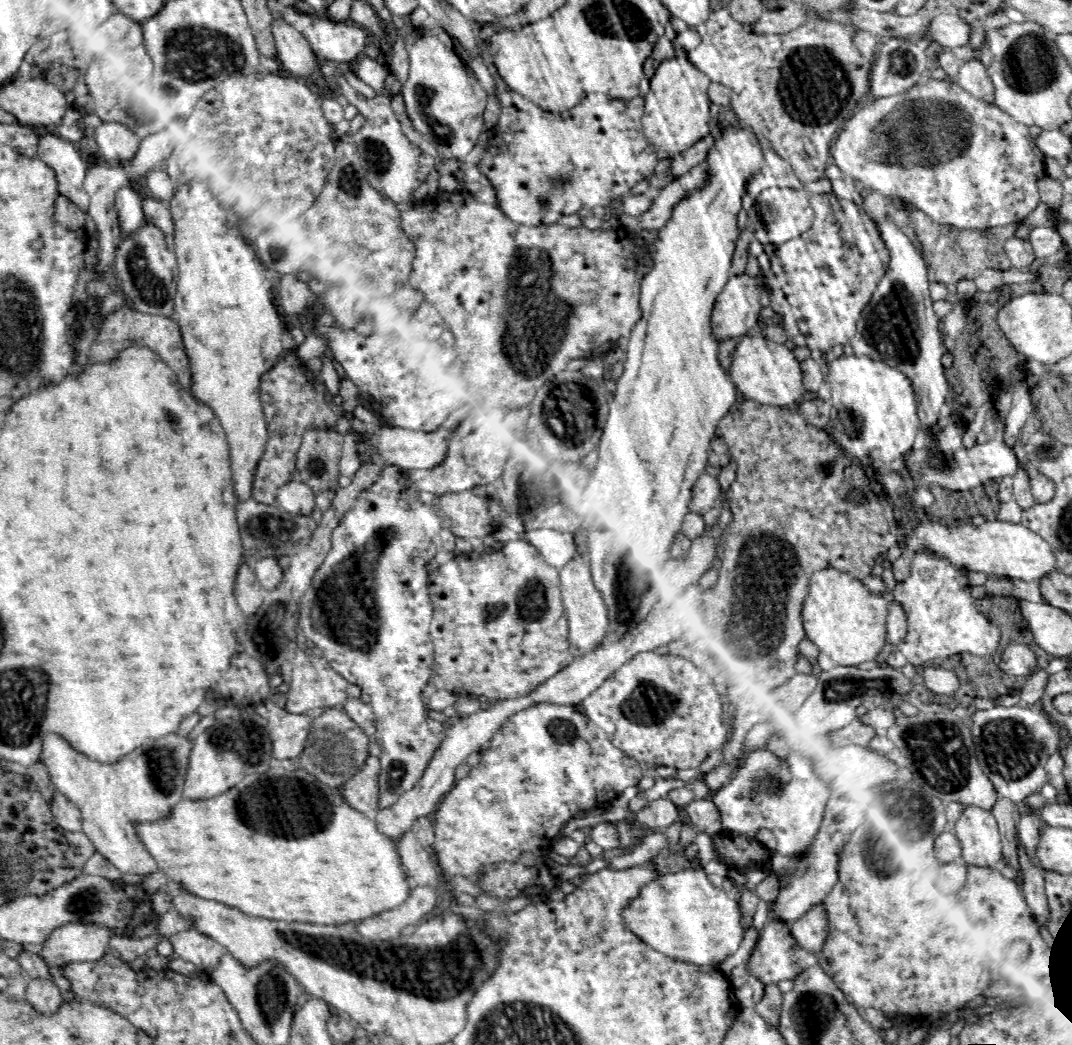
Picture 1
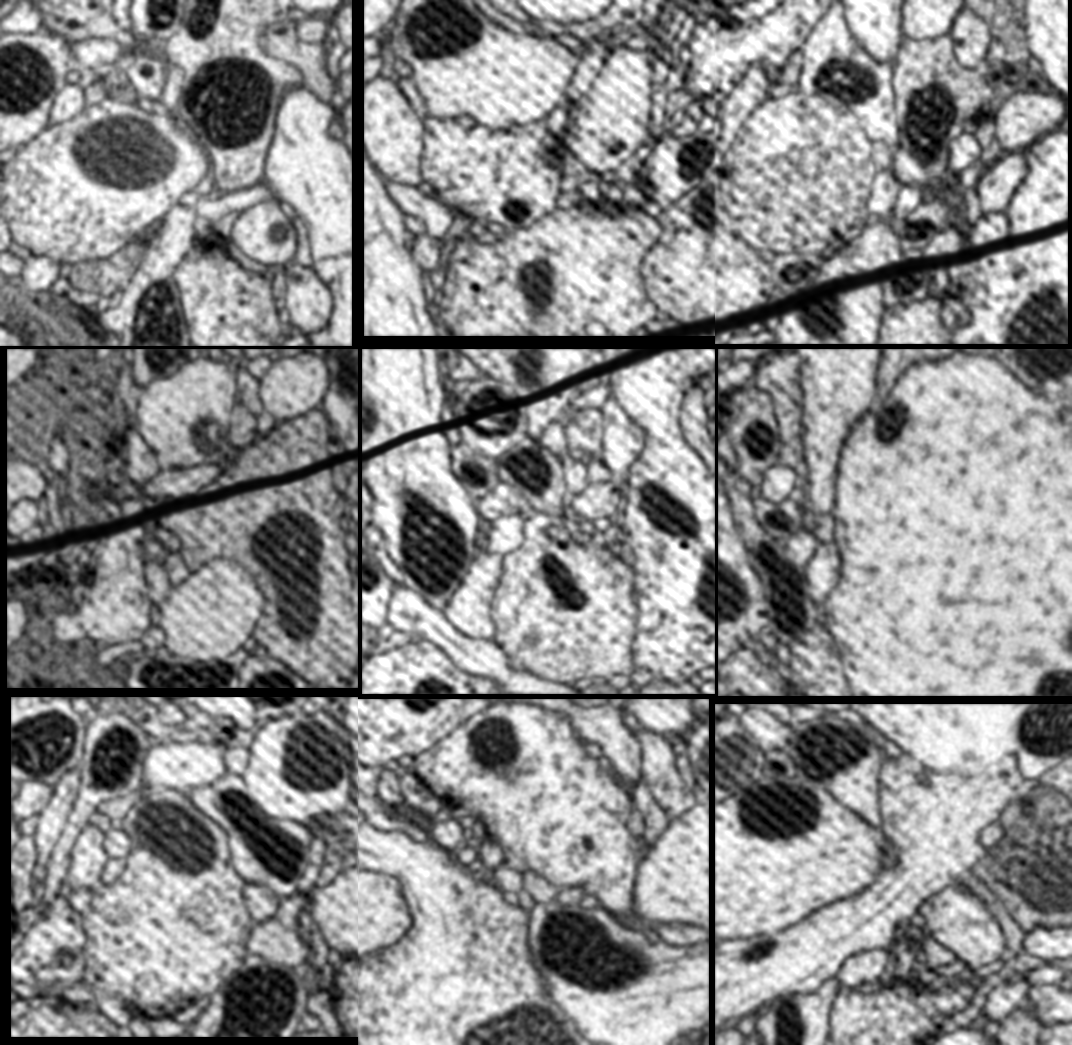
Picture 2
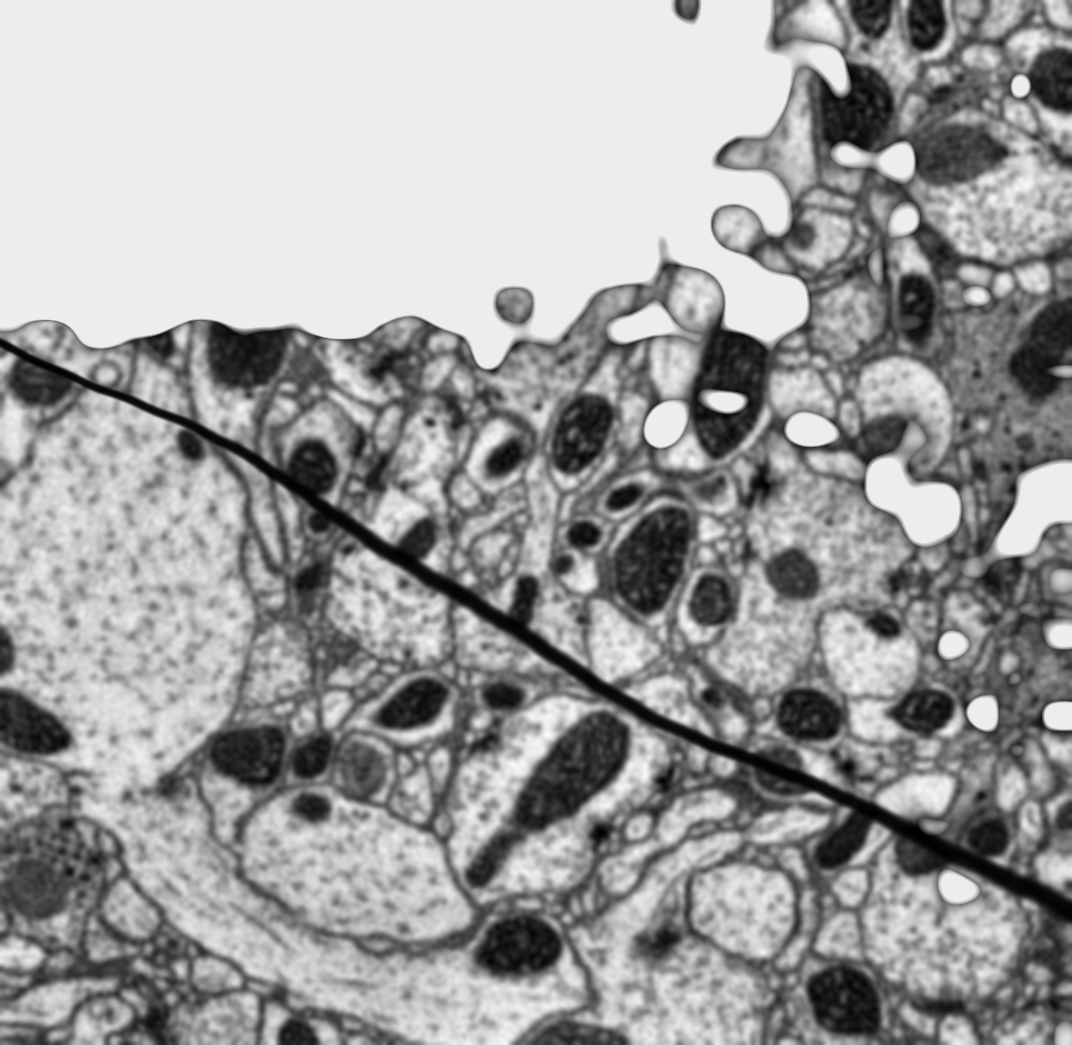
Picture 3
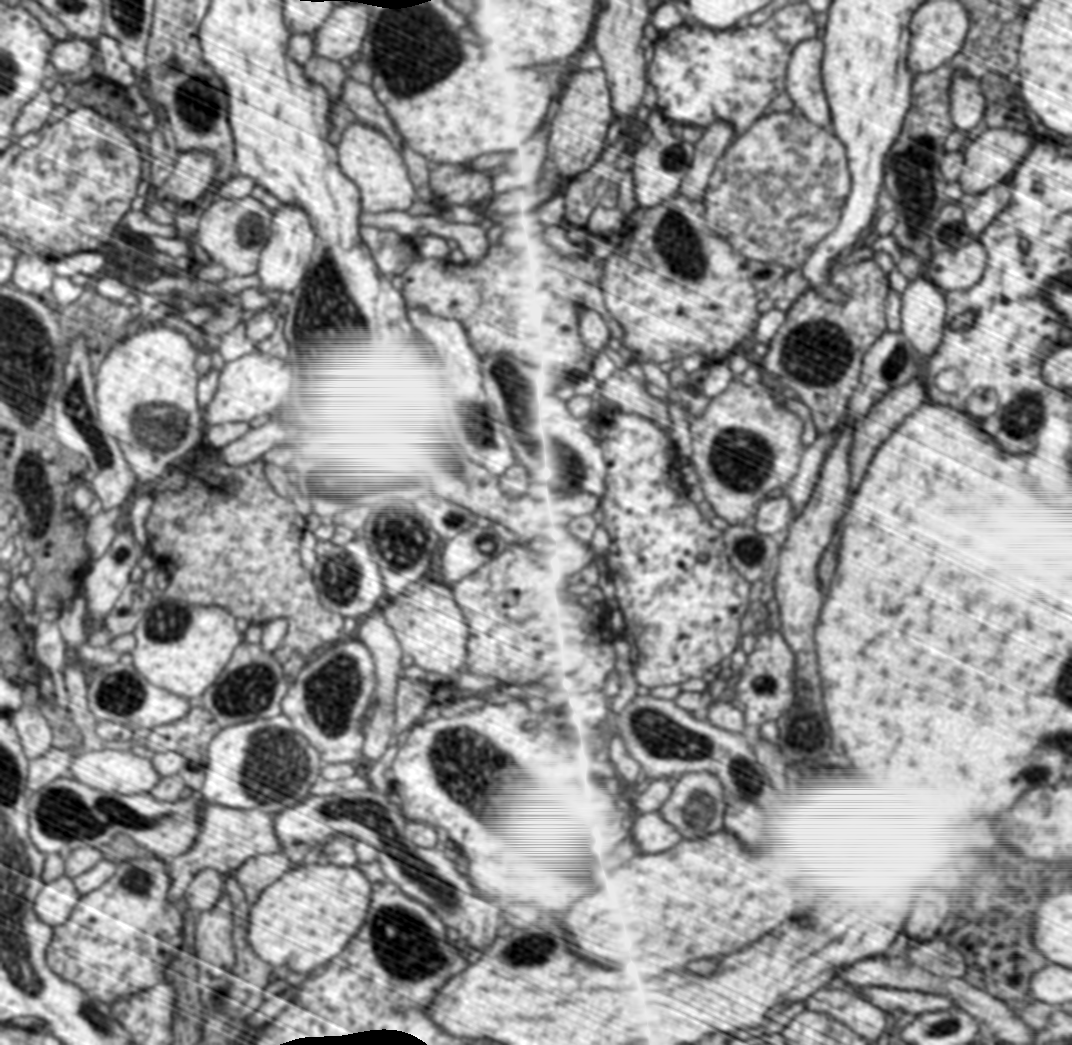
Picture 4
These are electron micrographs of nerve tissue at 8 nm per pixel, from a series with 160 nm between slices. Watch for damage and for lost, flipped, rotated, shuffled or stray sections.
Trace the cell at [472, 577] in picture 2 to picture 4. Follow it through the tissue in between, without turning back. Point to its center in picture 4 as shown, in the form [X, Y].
[428, 626]

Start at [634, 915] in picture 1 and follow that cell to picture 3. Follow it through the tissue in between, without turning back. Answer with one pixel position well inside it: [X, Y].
[750, 911]

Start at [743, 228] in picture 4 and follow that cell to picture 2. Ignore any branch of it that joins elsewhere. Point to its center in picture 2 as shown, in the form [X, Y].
[799, 172]

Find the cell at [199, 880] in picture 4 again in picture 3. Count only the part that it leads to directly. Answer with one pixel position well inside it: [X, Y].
[849, 889]

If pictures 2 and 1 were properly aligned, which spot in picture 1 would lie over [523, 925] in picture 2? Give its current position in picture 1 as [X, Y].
[548, 934]

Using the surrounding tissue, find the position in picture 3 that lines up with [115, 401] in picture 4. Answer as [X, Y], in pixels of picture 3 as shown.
[952, 414]

